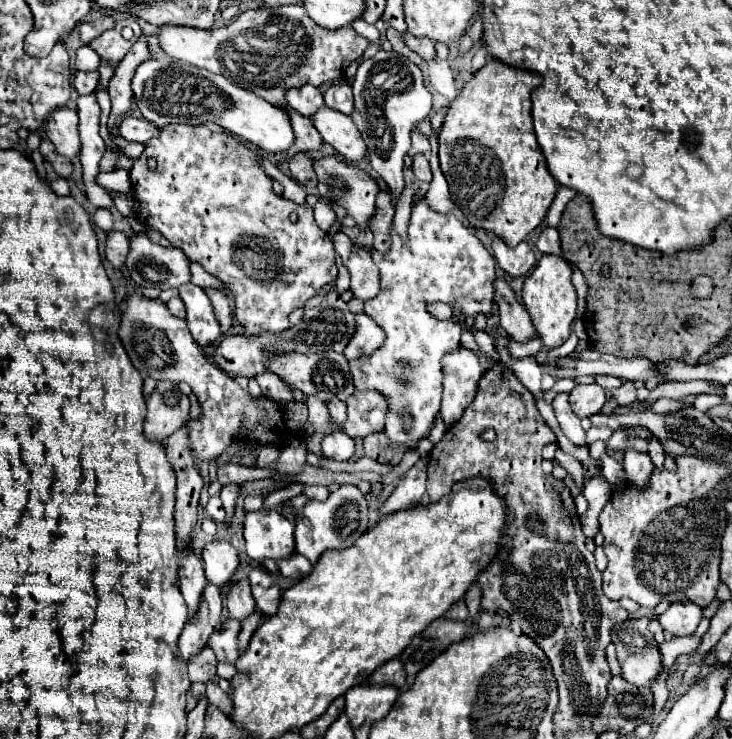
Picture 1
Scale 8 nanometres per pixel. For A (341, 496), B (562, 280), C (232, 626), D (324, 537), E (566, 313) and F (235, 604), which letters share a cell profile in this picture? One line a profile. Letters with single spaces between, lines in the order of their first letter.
A D
B E
C
F

